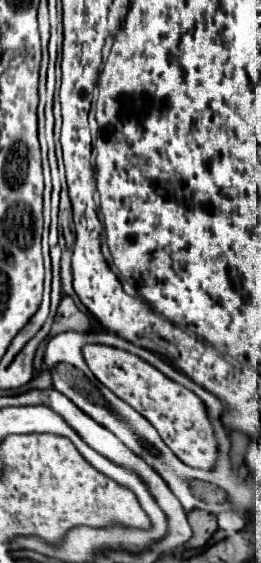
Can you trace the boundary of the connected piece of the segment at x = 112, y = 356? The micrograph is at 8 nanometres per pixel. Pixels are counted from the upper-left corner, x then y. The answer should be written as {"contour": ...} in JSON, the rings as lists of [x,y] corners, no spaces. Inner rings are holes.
{"contour":[[[90,344],[84,346],[84,358],[92,374],[98,376],[98,380],[104,386],[112,388],[112,392],[122,400],[128,400],[136,412],[140,412],[150,424],[156,426],[162,440],[172,448],[172,452],[182,462],[196,468],[212,466],[212,462],[216,460],[216,438],[200,398],[196,398],[190,390],[178,386],[162,372],[158,372],[154,366],[142,362],[138,356],[130,352]]]}

